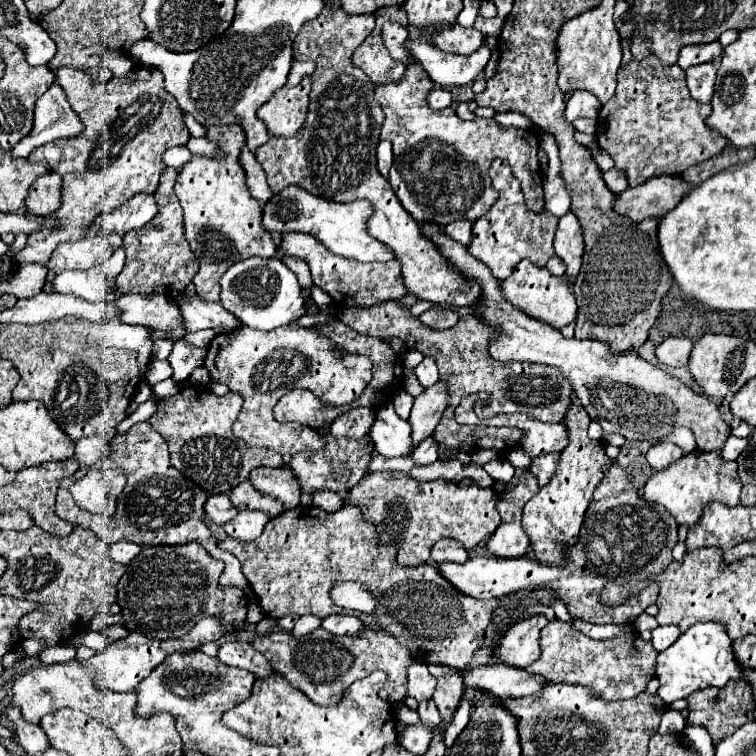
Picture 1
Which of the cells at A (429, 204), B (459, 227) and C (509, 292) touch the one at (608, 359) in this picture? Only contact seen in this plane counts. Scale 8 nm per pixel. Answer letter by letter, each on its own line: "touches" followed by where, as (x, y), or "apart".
A: touches (431, 223)
B: touches (454, 240)
C: touches (524, 310)

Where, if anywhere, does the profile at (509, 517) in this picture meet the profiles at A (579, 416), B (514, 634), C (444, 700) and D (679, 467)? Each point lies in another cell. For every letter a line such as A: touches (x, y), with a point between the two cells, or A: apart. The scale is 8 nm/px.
A: touches (522, 517)
B: apart
C: apart
D: apart

